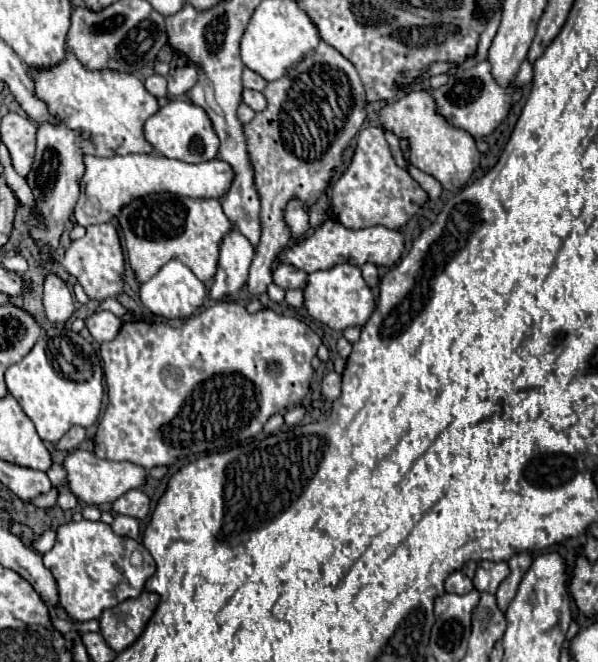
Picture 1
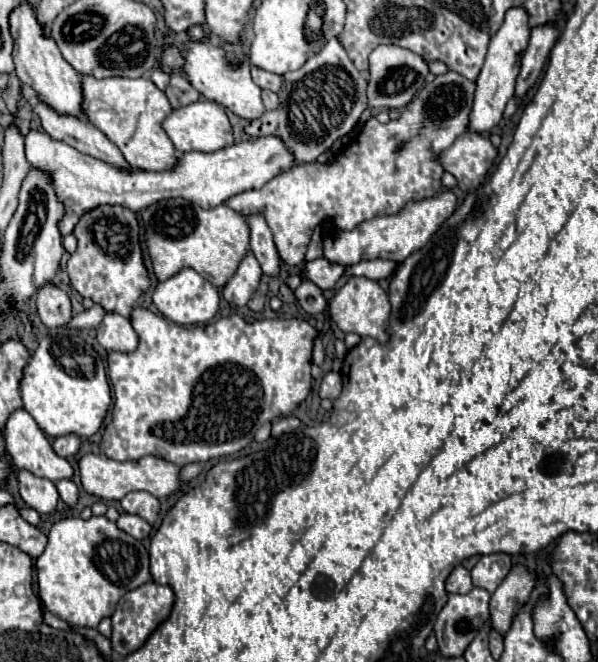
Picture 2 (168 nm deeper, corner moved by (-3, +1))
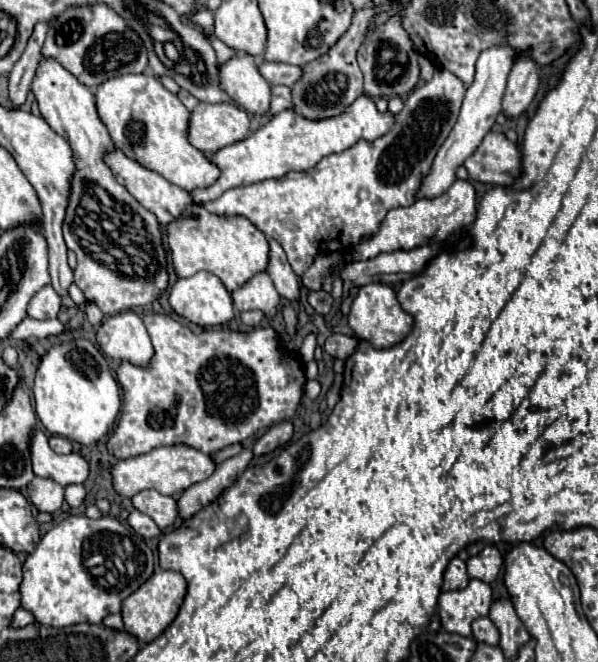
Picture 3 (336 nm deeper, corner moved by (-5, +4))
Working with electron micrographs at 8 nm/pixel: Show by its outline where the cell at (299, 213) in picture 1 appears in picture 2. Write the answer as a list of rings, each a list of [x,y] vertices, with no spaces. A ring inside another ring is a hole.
[[[446,72],[442,76],[436,76],[412,98],[412,102],[402,110],[398,120],[380,124],[372,116],[364,124],[364,130],[358,134],[356,142],[352,142],[336,158],[334,164],[298,164],[292,170],[272,178],[266,186],[236,194],[228,198],[224,204],[244,216],[252,216],[252,214],[264,216],[274,234],[274,242],[278,246],[280,258],[290,266],[304,266],[306,262],[304,254],[316,226],[324,226],[330,222],[334,230],[352,230],[360,222],[370,220],[374,216],[398,212],[410,200],[406,192],[412,192],[412,200],[422,200],[422,198],[436,196],[442,190],[440,178],[444,170],[442,164],[438,162],[438,156],[446,148],[450,148],[460,134],[466,132],[468,112],[472,108],[472,98],[474,98],[474,86],[476,86],[474,82],[462,78],[458,72]]]

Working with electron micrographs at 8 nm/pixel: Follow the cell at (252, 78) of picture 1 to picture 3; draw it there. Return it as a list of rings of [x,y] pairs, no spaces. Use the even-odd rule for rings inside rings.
[[[262,61],[258,65],[258,71],[270,85],[288,85],[288,87],[292,87],[292,83],[302,75],[300,67],[286,63],[268,63],[268,61]]]

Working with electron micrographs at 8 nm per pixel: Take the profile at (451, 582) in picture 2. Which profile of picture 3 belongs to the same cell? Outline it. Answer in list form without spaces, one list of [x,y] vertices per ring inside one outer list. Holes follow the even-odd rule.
[[[454,557],[450,561],[450,565],[446,567],[444,573],[444,583],[442,583],[442,591],[450,591],[450,589],[464,589],[468,585],[470,577],[466,573],[466,563],[458,557]]]

